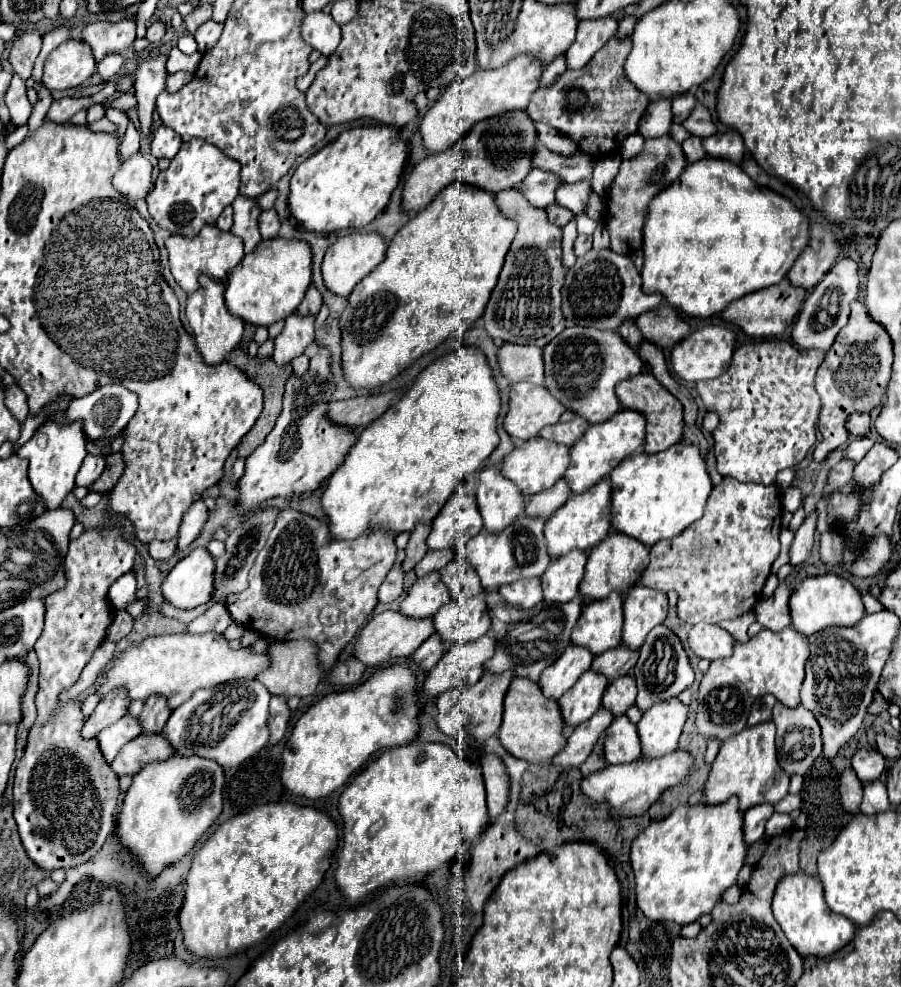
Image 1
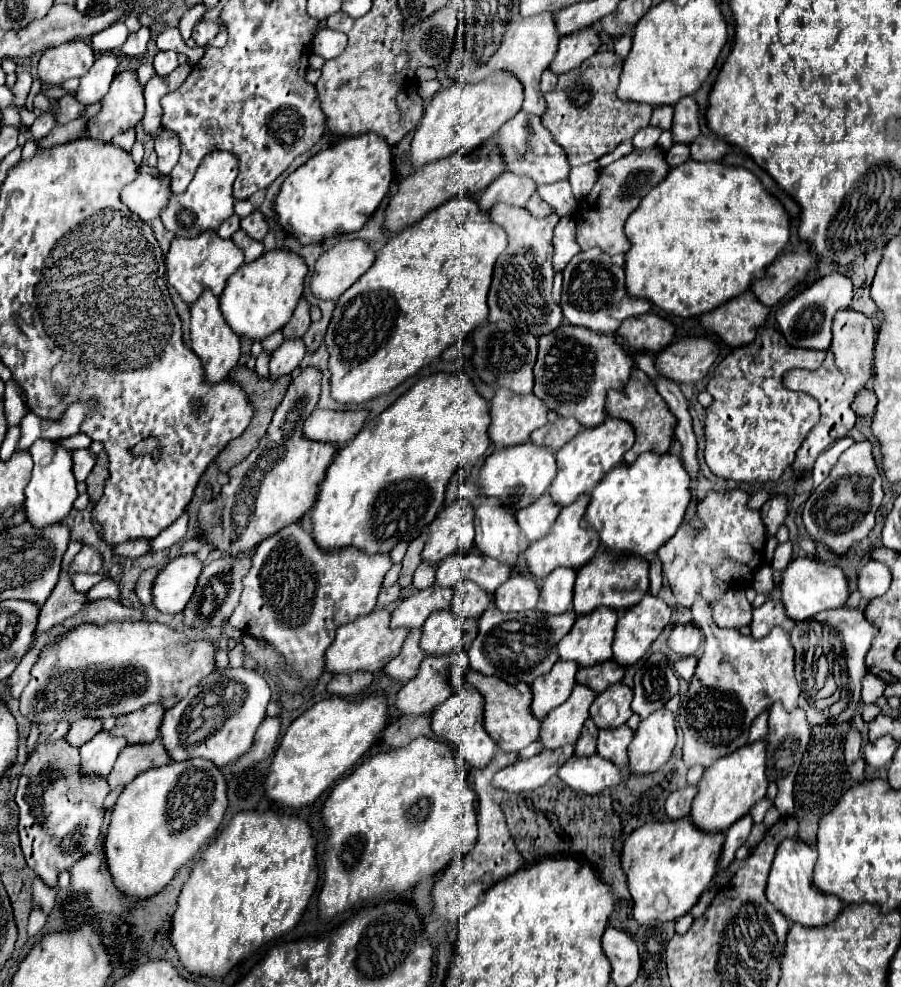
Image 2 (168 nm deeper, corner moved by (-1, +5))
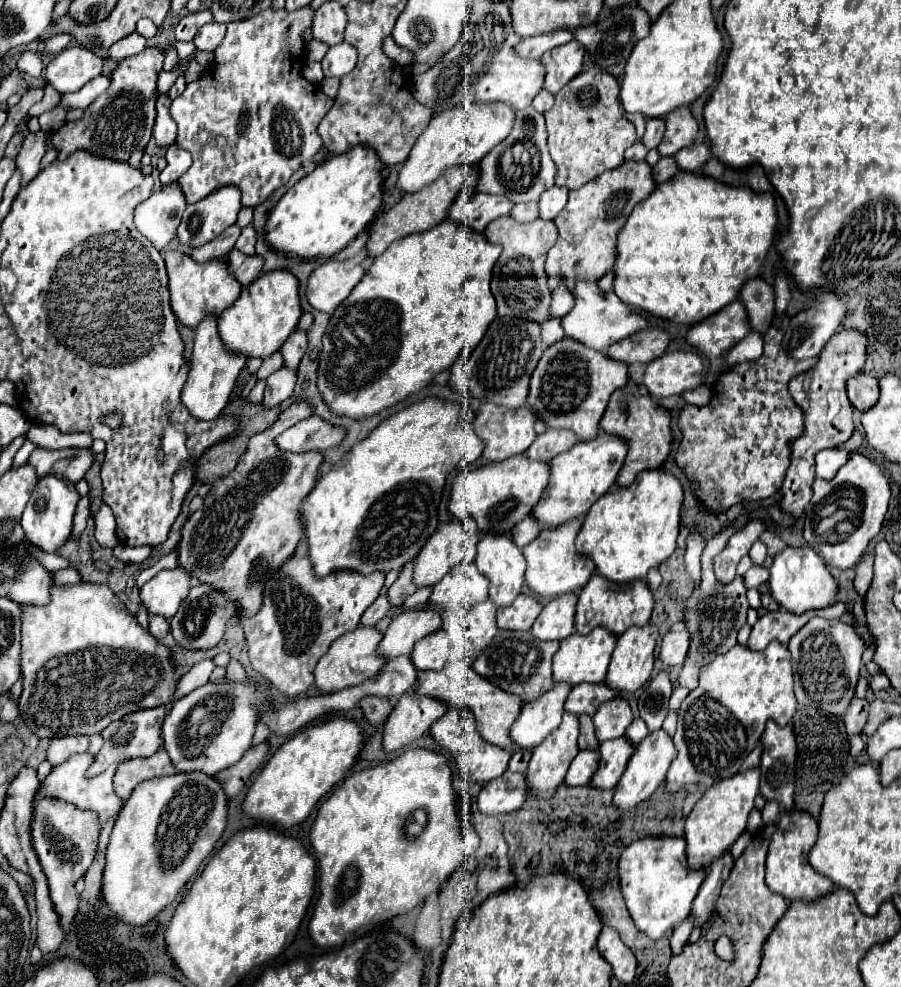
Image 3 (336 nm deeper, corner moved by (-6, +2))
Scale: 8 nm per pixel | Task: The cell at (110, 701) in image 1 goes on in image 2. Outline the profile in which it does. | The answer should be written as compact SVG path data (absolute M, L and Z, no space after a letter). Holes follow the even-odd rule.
M81 718L77 722L71 724L69 732L65 734L65 740L71 746L83 746L85 742L89 742L97 732L101 732L101 722L93 720L93 718Z

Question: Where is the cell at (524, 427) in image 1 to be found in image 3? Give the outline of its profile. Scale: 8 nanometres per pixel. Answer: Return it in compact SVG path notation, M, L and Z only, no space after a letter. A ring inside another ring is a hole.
M484 403L480 407L480 411L476 413L474 423L472 423L476 435L486 443L484 459L502 461L502 459L508 459L512 455L524 453L532 445L532 441L536 439L536 431L534 431L536 419L538 419L538 415L534 413L534 409L526 409L526 407L506 409L506 407L494 405L494 403Z

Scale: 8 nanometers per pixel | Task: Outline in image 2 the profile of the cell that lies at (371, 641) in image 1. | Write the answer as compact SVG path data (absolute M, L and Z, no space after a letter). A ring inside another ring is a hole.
M373 610L369 616L361 616L349 624L339 626L333 644L325 652L325 672L353 674L381 670L393 656L399 654L405 642L405 634L409 634L409 630L391 630L389 618L391 614L387 610Z

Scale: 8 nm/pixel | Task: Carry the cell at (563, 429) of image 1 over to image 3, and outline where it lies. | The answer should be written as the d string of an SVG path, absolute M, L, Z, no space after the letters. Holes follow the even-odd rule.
M548 429L546 433L536 437L536 441L528 447L526 455L534 461L546 461L548 463L558 453L568 451L576 441L578 441L578 437L574 437L574 433L570 433L568 429Z

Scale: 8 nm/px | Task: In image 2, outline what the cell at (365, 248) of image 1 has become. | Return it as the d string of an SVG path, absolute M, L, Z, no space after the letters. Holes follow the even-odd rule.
M349 240L335 244L329 252L321 254L315 262L311 276L311 290L315 298L337 300L361 274L375 262L375 252L369 250L365 240Z

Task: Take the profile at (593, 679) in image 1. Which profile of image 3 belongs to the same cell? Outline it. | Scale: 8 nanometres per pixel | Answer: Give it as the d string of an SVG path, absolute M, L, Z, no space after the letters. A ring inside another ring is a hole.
M564 713L560 727L554 729L554 733L550 733L550 737L546 737L546 739L532 751L532 759L530 759L530 765L528 765L528 771L526 771L526 779L528 779L528 785L536 791L538 797L542 797L542 799L552 797L552 791L564 781L570 761L572 761L572 759L578 755L578 751L580 751L580 749L578 749L578 735L580 735L580 719L578 719L578 715Z

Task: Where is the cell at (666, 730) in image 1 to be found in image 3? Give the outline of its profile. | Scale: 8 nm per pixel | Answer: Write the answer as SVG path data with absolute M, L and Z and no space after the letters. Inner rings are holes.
M658 729L658 733L650 733L646 739L642 739L638 743L632 759L628 761L628 767L626 767L622 779L616 785L614 805L618 809L632 809L638 803L646 801L658 789L658 785L666 779L666 773L668 773L668 767L670 767L670 763L674 759L674 753L676 753L674 741L664 729Z

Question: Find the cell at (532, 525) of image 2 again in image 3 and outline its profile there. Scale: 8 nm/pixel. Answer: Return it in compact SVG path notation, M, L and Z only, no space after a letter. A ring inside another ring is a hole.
M526 515L520 523L518 523L518 531L516 531L516 525L514 529L510 531L514 543L518 547L526 547L530 541L534 541L534 537L538 537L538 533L542 531L542 527L538 525L538 521L534 521L530 515Z

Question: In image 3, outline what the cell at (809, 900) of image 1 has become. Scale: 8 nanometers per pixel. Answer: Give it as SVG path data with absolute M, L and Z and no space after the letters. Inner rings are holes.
M796 809L792 813L782 811L766 859L766 885L774 893L782 895L788 901L808 901L808 903L814 903L824 895L832 893L834 883L828 877L816 873L808 863L808 853L814 847L816 837L818 837L818 825L810 815Z

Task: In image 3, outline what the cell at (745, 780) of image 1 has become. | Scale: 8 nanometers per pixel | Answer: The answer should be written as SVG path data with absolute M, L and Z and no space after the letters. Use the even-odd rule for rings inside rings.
M748 769L746 773L736 773L726 781L718 781L706 789L704 797L694 805L692 813L686 817L684 825L684 839L686 839L686 853L688 861L694 869L708 869L710 863L728 851L734 841L746 829L748 813L754 809L754 799L760 793L760 769Z

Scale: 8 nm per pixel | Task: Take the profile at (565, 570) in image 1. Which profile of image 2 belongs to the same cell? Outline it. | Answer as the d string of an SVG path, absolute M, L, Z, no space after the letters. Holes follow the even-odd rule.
M553 570L553 574L549 574L541 586L537 610L543 614L563 614L565 610L571 610L573 582L575 570Z

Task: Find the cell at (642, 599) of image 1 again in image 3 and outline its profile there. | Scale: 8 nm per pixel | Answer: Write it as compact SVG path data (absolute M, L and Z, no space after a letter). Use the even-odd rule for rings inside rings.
M646 623L642 629L626 629L612 653L606 683L628 693L640 689L652 675L656 639L658 627L652 623Z

